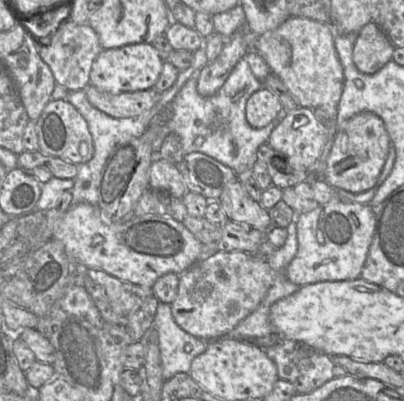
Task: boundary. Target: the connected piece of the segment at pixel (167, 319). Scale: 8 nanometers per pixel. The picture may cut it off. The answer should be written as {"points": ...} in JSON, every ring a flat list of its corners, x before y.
{"points":[[159,302,153,326,158,333,164,382,177,373,189,373,192,360,206,350,208,342,196,338,179,327,173,318,171,304]]}

